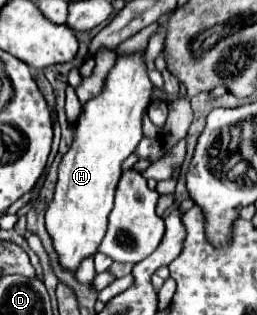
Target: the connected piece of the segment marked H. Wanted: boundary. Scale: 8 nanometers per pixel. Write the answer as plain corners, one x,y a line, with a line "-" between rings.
144,53
122,55
122,57
116,57
116,65
108,73
100,95
96,95
94,99
90,99
82,107
84,113
76,123
74,143
60,163
56,193
54,193
54,199
46,211
46,229
52,235
54,249
58,251
60,263
66,269
72,269
72,271
78,269
78,265
84,257
96,253
102,237
106,235
108,215
112,211
112,201
114,201
114,189
116,189
118,179
122,175
120,165
128,155
132,155
132,151
136,149
136,145
142,139
142,113
150,105
152,87
154,85
150,83
150,79
146,75
146,67
144,67

